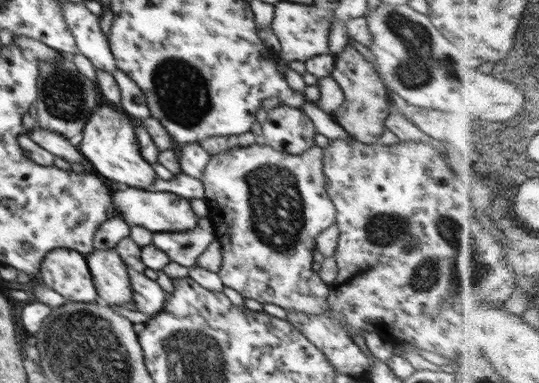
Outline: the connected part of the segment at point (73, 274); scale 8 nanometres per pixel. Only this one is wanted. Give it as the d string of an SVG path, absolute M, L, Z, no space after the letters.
M52 249L42 260L40 282L66 300L78 303L96 302L97 289L92 281L86 257L74 249Z

